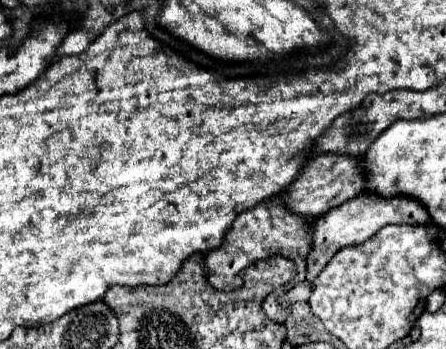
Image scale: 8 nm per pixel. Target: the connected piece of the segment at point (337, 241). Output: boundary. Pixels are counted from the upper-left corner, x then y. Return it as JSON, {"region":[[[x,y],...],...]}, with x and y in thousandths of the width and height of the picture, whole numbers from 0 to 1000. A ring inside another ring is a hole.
{"region":[[[839,556],[798,562],[709,625],[704,653],[700,653],[700,711],[686,739],[686,768],[691,768],[686,802],[704,808],[704,797],[726,774],[726,762],[740,751],[740,739],[747,739],[762,711],[812,699],[816,688],[839,676],[857,648],[865,648],[865,642],[946,642],[946,636],[964,636],[964,619],[955,613],[951,590],[942,579],[928,579],[924,567],[906,567],[906,562],[857,567],[857,562],[839,562]],[[767,648],[785,648],[785,653],[767,659]]]}

